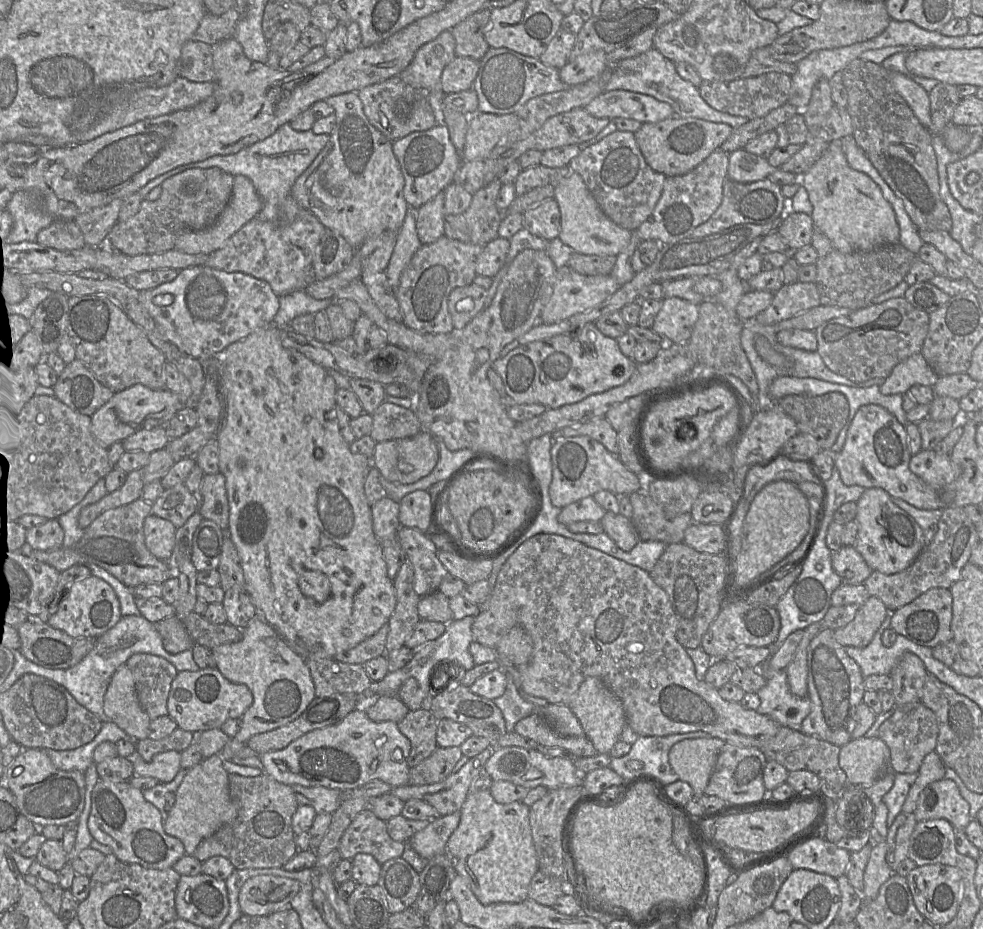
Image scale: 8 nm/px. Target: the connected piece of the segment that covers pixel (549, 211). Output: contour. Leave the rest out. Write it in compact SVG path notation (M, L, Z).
M546 199L523 213L523 228L534 236L553 240L561 229L561 211L557 201Z

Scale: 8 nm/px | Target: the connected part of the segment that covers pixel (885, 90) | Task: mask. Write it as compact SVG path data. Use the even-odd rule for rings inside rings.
M855 59L841 71L841 79L848 93L847 110L852 120L853 136L857 144L863 149L867 157L870 159L874 167L878 170L895 195L902 200L905 211L908 213L912 222L918 229L921 230L950 232L952 228L952 219L947 205L940 197L937 159L932 146L932 133L919 122L909 105L895 90L889 79L889 71L886 70L881 64L876 64L867 60Z

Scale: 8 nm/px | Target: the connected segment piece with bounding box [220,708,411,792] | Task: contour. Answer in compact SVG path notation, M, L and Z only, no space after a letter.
M355 708L340 722L310 731L283 749L258 755L246 743L233 740L223 747L220 754L223 759L227 760L260 756L263 772L275 780L290 786L295 784L322 786L329 789L337 789L341 792L350 792L374 779L382 780L391 787L408 785L410 767L406 759L410 754L410 750L410 741L400 732L396 722L373 721L368 717L364 708Z

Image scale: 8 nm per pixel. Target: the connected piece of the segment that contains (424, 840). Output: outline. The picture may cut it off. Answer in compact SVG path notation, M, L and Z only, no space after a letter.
M460 811L445 816L438 816L428 826L415 833L408 844L422 858L429 860L447 853L447 842L460 821Z

